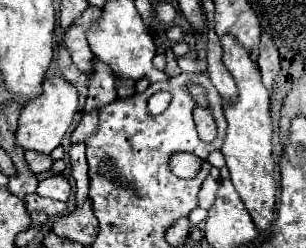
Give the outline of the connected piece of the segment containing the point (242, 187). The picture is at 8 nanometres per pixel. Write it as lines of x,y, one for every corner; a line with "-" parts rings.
223,35
221,37
223,45
223,61
225,67
231,71
239,95
235,103
225,101
223,103
223,113
227,119
227,135
221,147
221,153
225,157
225,165
229,169
231,181
243,199
251,219
255,221
257,229
267,231
273,223
275,217
275,163
271,155
271,135
273,135
273,125
271,125
271,113
269,113
269,91
261,83
259,67
251,59
251,53
237,43
233,35

